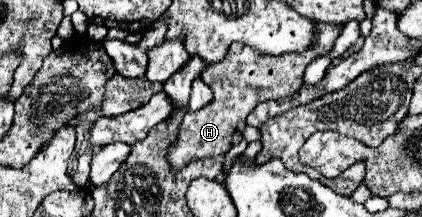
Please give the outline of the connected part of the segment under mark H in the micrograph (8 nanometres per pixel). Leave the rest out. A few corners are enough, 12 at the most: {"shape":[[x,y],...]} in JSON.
{"shape":[[317,24],[307,52],[259,54],[233,42],[201,80],[187,112],[167,150],[175,172],[223,158],[261,102],[291,98],[343,24]]}

